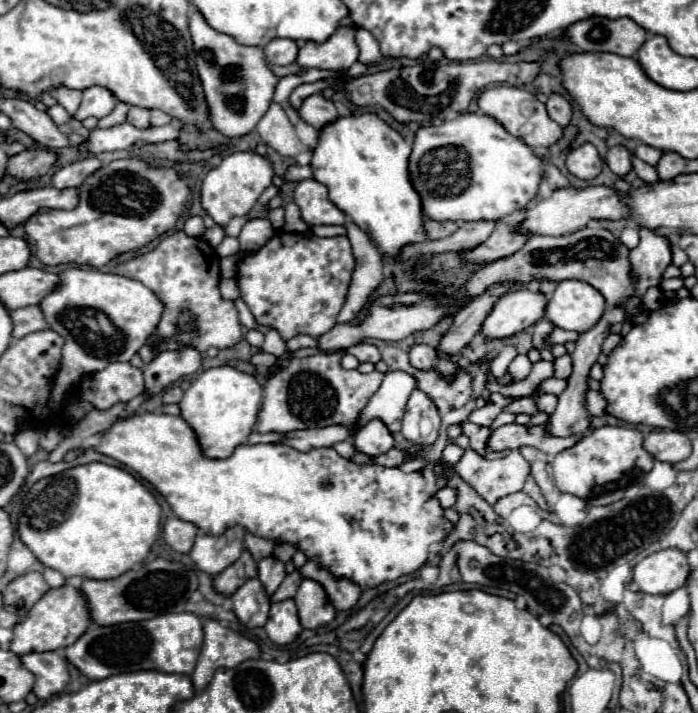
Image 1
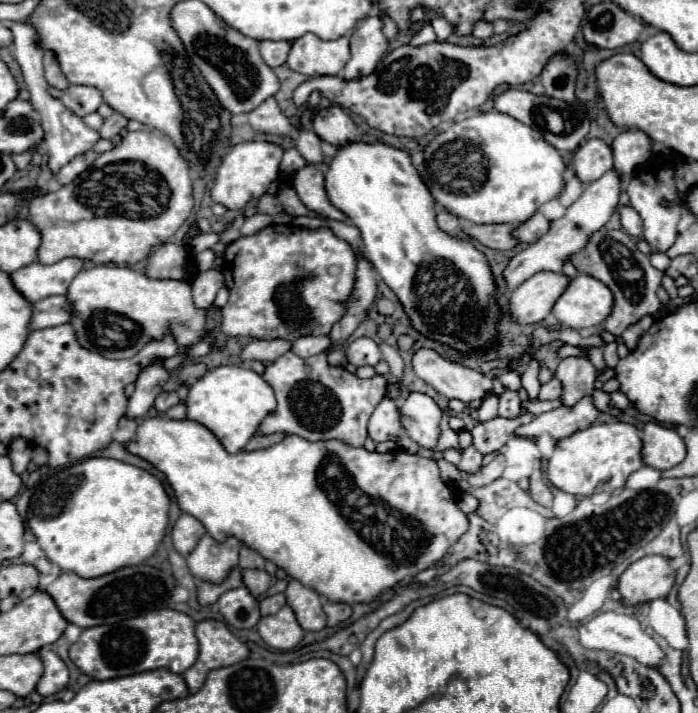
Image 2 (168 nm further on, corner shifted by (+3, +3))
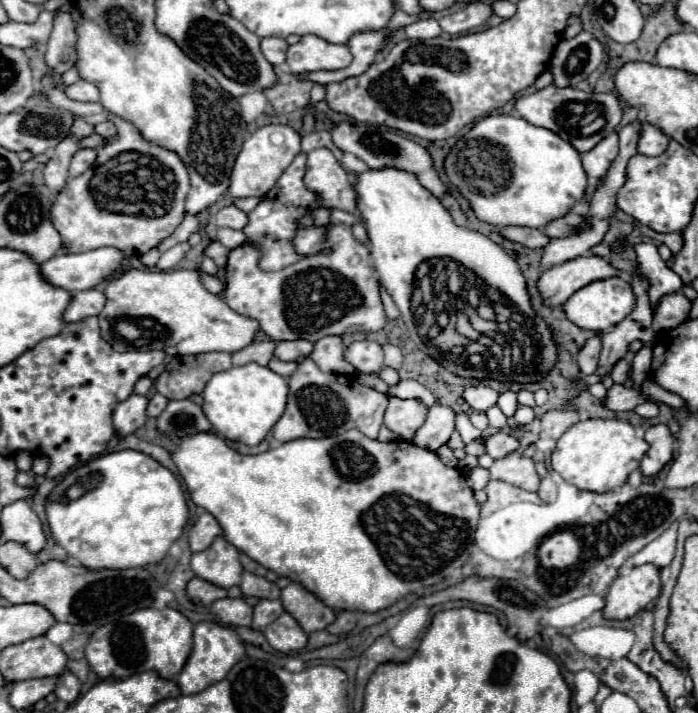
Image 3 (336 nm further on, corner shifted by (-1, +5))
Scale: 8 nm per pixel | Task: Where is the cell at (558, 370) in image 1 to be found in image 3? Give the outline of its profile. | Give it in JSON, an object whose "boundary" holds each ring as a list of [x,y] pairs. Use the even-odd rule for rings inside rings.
{"boundary":[[[499,431],[499,433],[495,433],[495,435],[485,439],[485,449],[493,459],[501,459],[501,457],[517,451],[519,449],[519,441],[511,433]]]}

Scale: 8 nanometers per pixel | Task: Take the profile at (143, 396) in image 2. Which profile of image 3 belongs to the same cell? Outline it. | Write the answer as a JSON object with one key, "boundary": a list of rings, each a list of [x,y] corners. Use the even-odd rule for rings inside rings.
{"boundary":[[[133,393],[127,401],[119,403],[113,413],[113,425],[121,437],[135,433],[147,419],[147,397]]]}

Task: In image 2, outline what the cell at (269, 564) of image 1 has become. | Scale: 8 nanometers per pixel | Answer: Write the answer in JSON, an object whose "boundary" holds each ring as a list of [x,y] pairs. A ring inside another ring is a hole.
{"boundary":[[[255,569],[243,571],[241,577],[243,577],[243,585],[249,589],[249,593],[253,597],[259,597],[261,593],[265,593],[275,583],[275,577],[267,575],[265,571],[255,571]]]}

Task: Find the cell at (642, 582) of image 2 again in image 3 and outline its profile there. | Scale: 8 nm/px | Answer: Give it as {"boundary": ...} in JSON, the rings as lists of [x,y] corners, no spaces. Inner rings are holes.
{"boundary":[[[639,565],[635,569],[619,573],[605,597],[607,605],[603,607],[603,615],[607,619],[619,621],[633,617],[637,611],[657,601],[661,589],[663,585],[659,569],[655,569],[655,565]]]}

